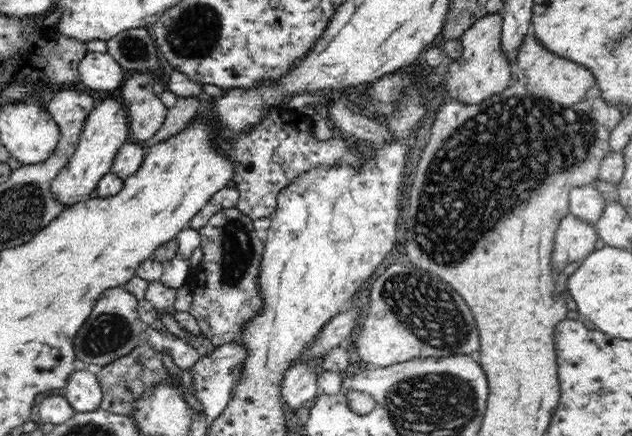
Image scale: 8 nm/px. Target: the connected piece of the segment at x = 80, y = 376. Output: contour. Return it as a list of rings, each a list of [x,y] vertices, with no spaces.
[[[79,366],[68,378],[65,398],[76,413],[91,412],[100,409],[102,390],[98,378],[86,367]]]

